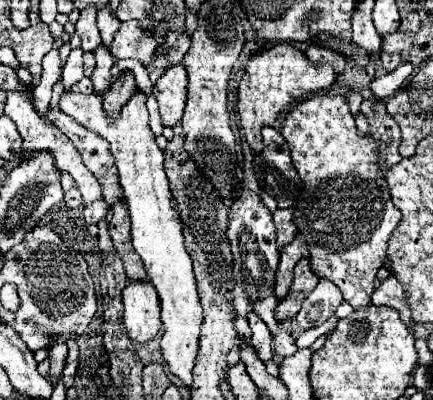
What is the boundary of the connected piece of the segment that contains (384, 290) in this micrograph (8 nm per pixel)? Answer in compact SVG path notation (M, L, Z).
M389 274L389 278L383 280L381 286L373 292L371 302L375 306L391 306L391 308L395 308L399 312L401 320L405 324L411 324L411 312L409 312L409 306L405 304L403 286L401 286L401 282L393 274Z

